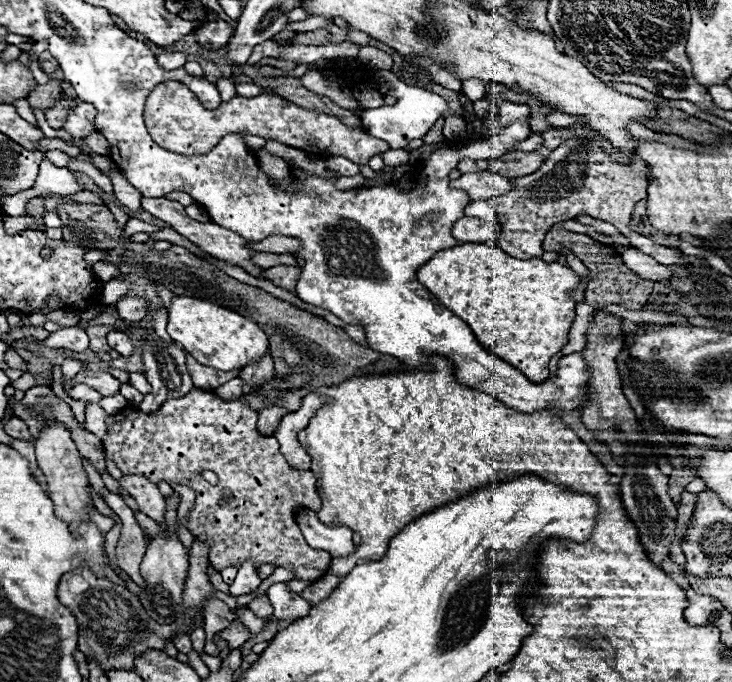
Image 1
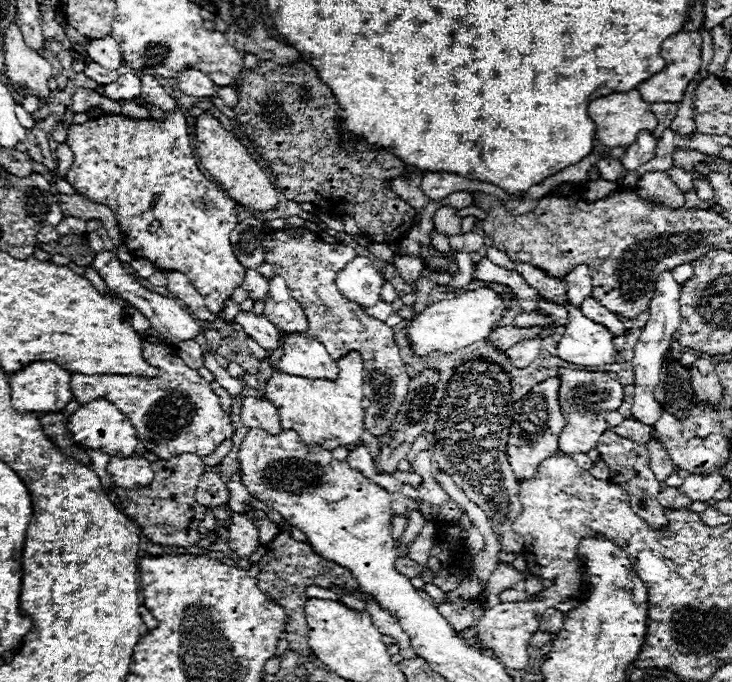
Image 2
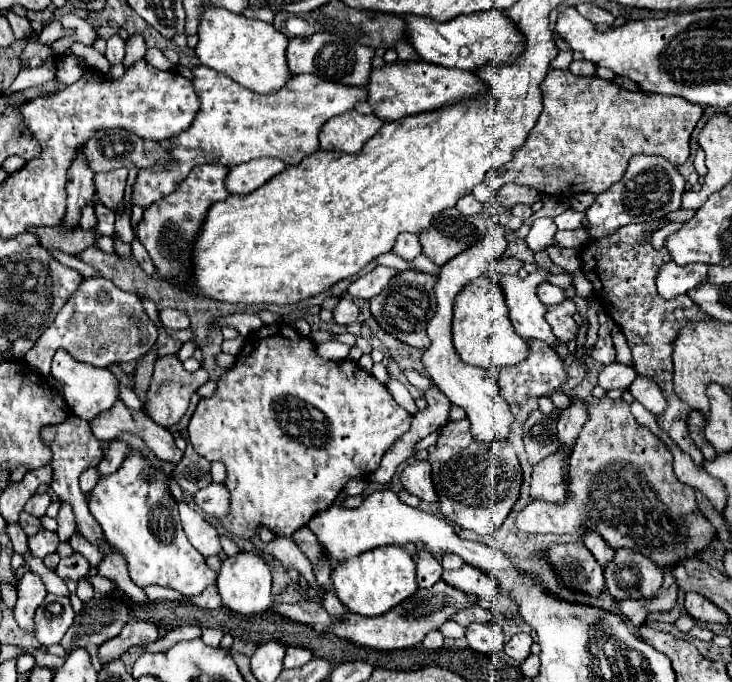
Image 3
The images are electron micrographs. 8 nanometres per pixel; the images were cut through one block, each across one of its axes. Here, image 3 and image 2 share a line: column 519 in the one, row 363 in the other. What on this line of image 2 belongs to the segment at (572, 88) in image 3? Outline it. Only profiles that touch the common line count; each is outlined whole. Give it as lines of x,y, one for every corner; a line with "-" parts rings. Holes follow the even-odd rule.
144,342
144,358
152,366
160,368
160,376
140,378
140,376
120,376
120,374
72,374
70,388
74,398
80,404
104,396
112,400
124,416
128,416
136,428
140,444
162,460
170,460
178,454
196,454
210,456
224,440
234,436
234,424
230,412
224,412
220,406
220,396
214,394
208,380
204,380
196,370
188,368
178,356
176,350
164,344

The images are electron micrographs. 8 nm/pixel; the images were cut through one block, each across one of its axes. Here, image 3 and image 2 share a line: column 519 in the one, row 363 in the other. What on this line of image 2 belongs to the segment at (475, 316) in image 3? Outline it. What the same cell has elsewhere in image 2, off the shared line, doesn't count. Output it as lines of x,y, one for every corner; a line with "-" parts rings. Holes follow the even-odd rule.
348,352
346,356
336,360
338,366
338,378
326,380
326,378
302,378
292,376
284,372
274,372
270,380
266,382
264,394
272,404
280,408
282,428
296,430
300,440
306,444
320,444
328,450
334,450
336,446
354,446
362,438
364,432
364,408
360,406
364,394
364,362
360,352

